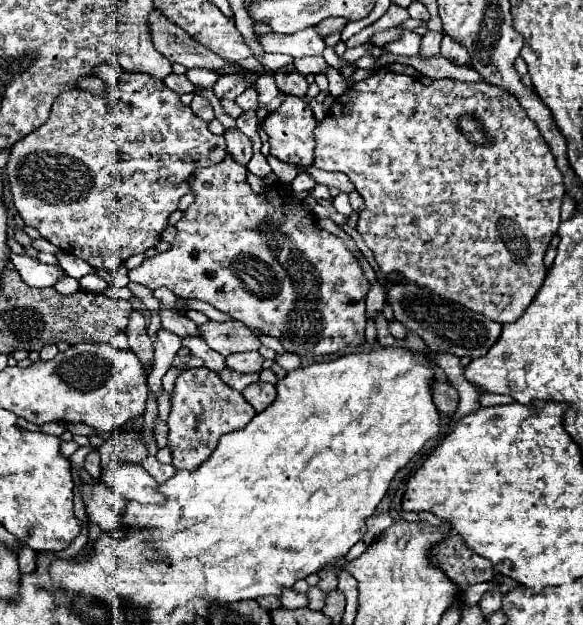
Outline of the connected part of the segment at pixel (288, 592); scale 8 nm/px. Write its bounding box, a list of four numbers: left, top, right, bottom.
[278,589,308,609]

